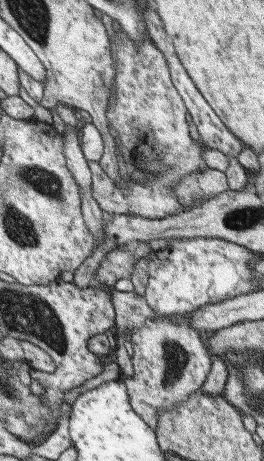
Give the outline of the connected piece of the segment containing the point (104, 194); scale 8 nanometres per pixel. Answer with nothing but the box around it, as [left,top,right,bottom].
[90,31,207,218]

